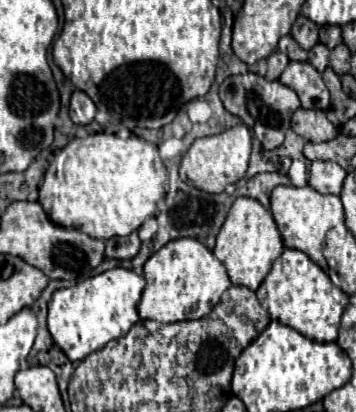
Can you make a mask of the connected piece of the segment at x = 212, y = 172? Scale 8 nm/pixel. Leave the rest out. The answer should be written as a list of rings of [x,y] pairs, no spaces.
[[[244,123],[234,125],[234,127],[226,129],[224,133],[196,139],[182,157],[180,177],[184,181],[190,181],[200,191],[222,193],[228,183],[236,183],[244,177],[250,151],[252,151],[252,133]]]

